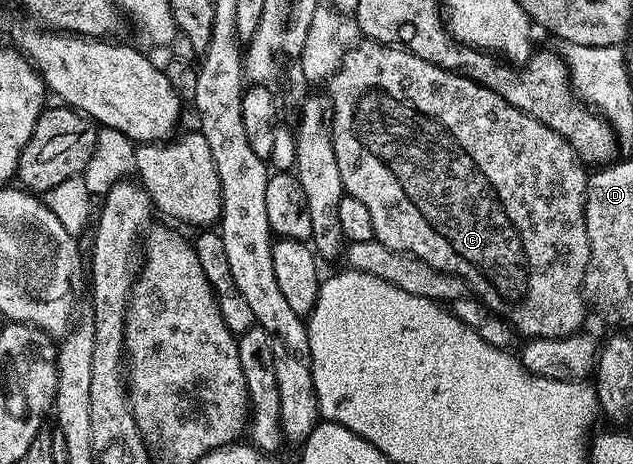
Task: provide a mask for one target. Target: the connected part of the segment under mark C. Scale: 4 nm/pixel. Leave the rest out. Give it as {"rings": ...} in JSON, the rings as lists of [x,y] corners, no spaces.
{"rings":[[[359,41],[356,47],[342,52],[339,67],[326,80],[329,100],[329,132],[333,157],[337,163],[337,173],[341,175],[344,192],[350,198],[361,201],[369,213],[371,234],[384,243],[390,251],[400,252],[412,259],[429,265],[448,275],[458,275],[468,288],[471,287],[477,299],[490,312],[494,312],[528,340],[565,339],[576,334],[583,323],[585,300],[583,278],[591,260],[589,237],[585,229],[585,201],[589,171],[582,159],[571,148],[571,142],[549,129],[532,115],[505,102],[499,94],[475,83],[466,75],[446,71],[433,65],[413,52],[398,45]]]}

